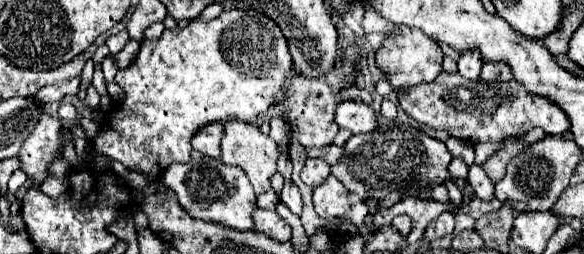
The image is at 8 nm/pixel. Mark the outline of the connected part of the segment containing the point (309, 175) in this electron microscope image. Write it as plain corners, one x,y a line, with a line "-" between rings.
319,158
307,160
303,166
303,172
301,172
301,180
311,188
317,188
319,184
323,184
327,176
329,176
329,164

